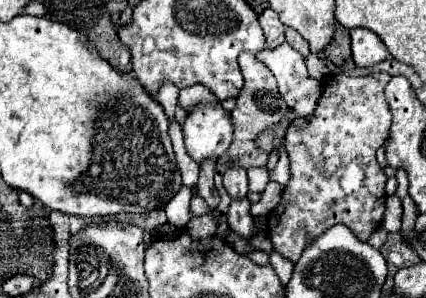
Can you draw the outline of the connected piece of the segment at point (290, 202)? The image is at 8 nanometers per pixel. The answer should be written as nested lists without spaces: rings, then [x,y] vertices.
[[[378,72],[370,76],[344,76],[332,74],[324,80],[322,94],[316,108],[306,116],[306,124],[296,128],[290,126],[284,136],[284,148],[290,158],[290,182],[284,186],[280,204],[268,214],[268,232],[274,250],[284,258],[298,262],[302,250],[314,242],[322,232],[334,224],[346,224],[360,240],[368,240],[370,234],[382,224],[386,210],[386,174],[376,162],[376,150],[384,144],[392,114],[386,104],[384,88],[392,76]]]

